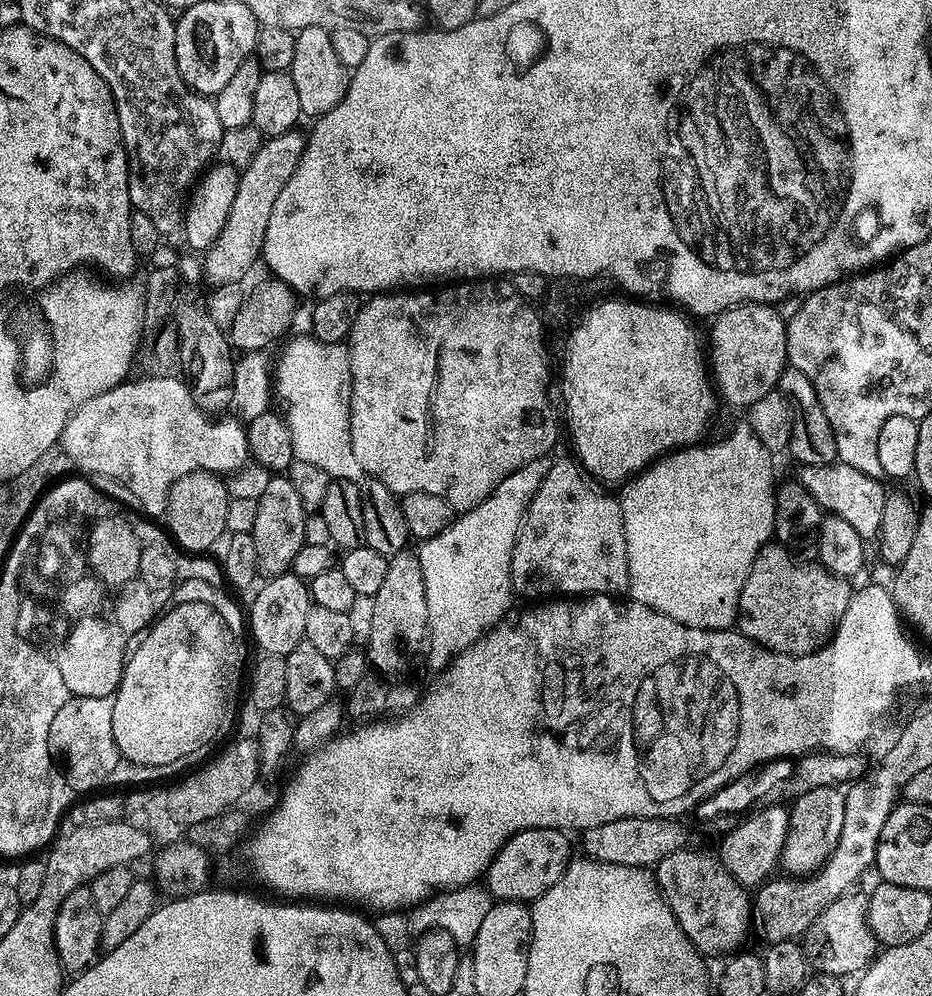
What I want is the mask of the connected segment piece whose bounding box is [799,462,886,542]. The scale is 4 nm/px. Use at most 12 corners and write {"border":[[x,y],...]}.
{"border":[[839,462],[804,466],[799,483],[825,513],[877,539],[886,493]]}

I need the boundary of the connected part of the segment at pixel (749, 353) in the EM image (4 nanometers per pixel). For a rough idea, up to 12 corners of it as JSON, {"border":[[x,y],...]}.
{"border":[[737,304],[711,321],[710,372],[740,410],[773,391],[788,325]]}

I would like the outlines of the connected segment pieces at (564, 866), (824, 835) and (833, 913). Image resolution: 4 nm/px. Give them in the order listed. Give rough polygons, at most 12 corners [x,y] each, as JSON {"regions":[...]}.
{"regions":[[[558,828],[509,836],[486,873],[497,901],[534,902],[568,869]],[[839,787],[795,797],[783,867],[811,874],[846,818]],[[867,891],[839,896],[806,933],[809,965],[847,978],[878,955]]]}

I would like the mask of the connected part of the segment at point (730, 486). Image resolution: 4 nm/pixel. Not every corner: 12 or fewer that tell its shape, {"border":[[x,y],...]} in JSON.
{"border":[[747,422],[623,485],[627,595],[728,630],[776,531]]}

